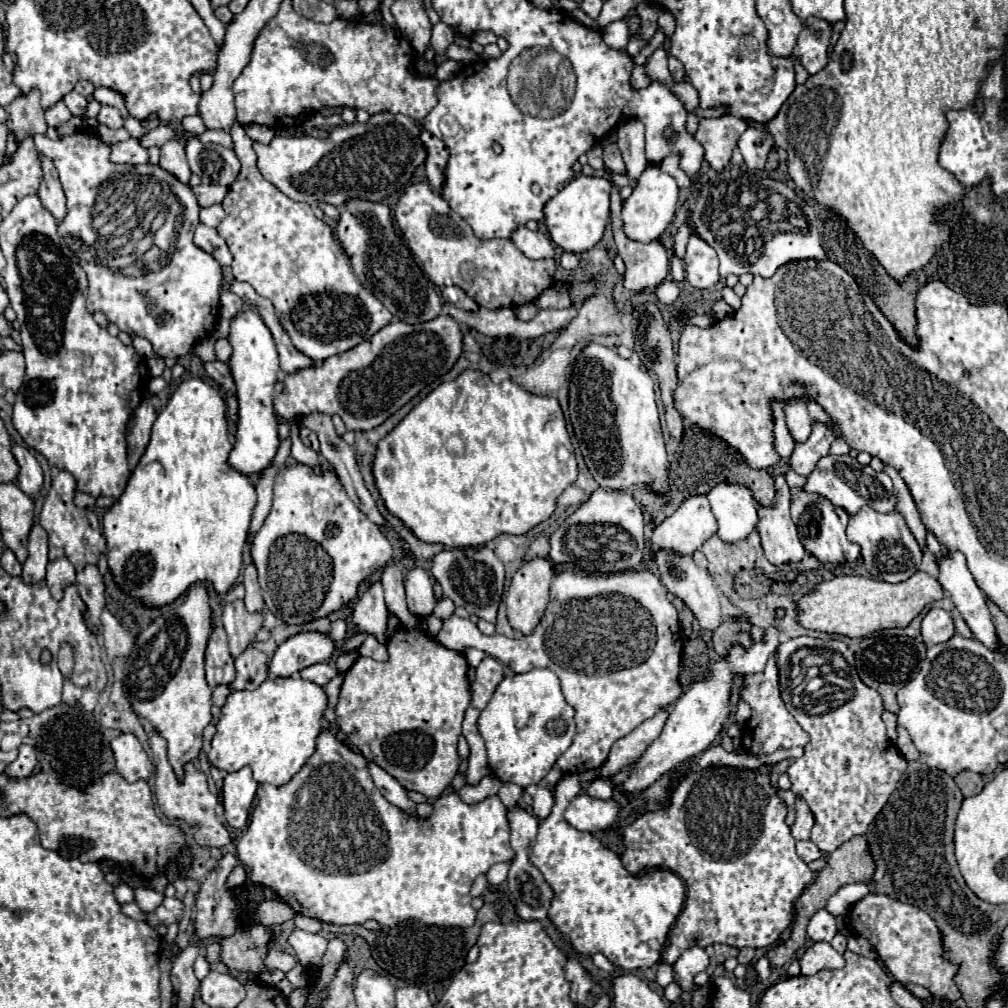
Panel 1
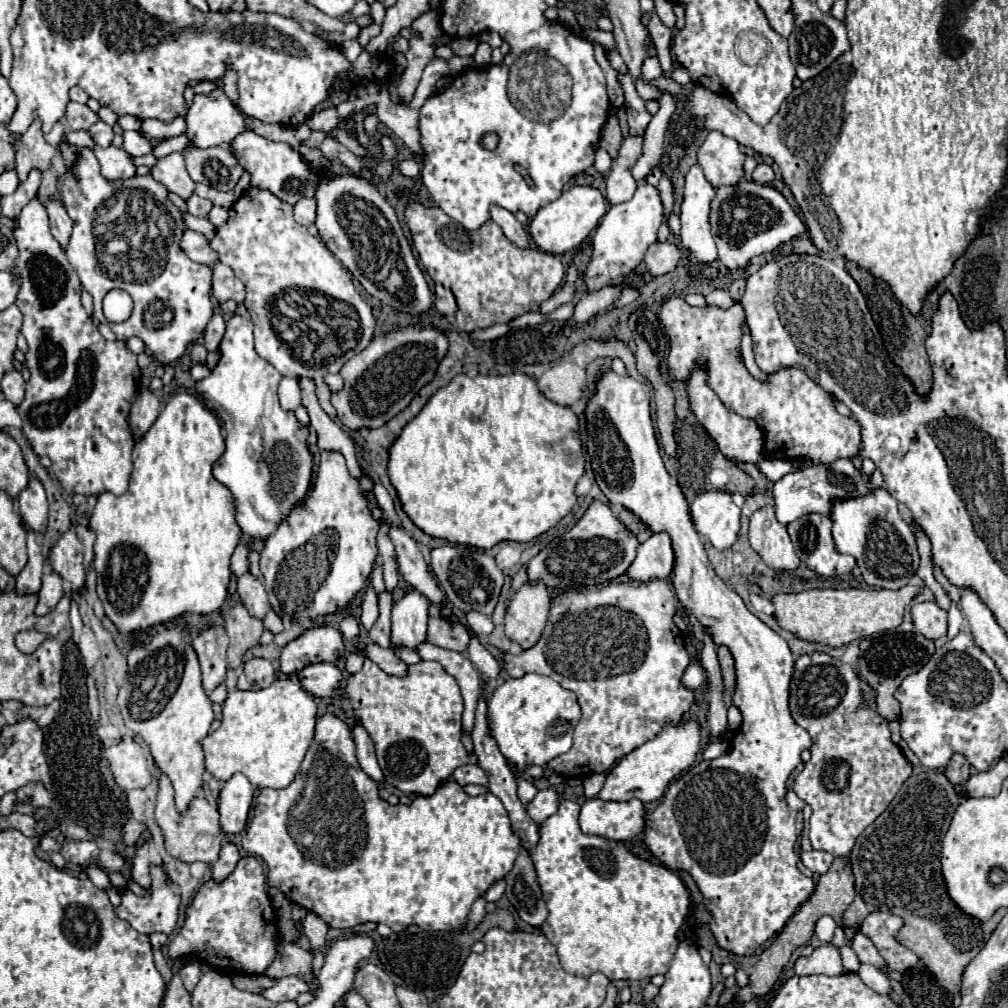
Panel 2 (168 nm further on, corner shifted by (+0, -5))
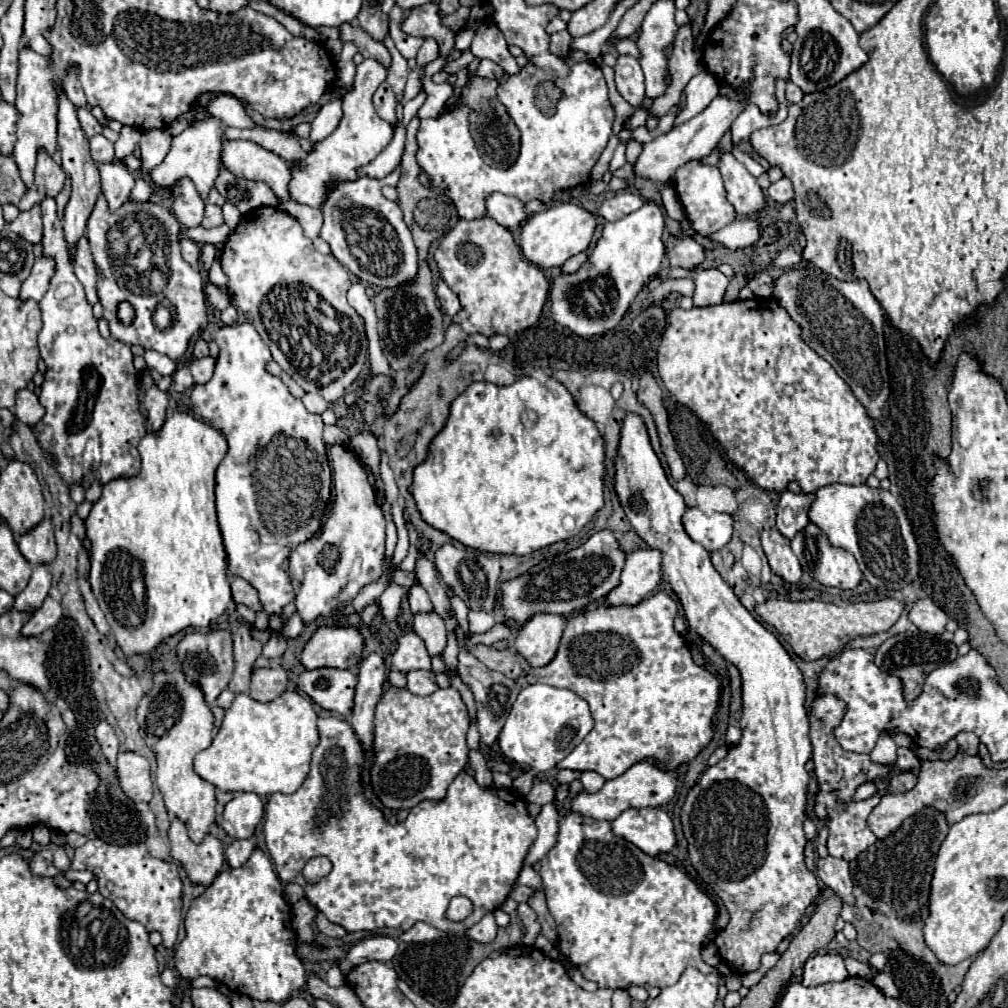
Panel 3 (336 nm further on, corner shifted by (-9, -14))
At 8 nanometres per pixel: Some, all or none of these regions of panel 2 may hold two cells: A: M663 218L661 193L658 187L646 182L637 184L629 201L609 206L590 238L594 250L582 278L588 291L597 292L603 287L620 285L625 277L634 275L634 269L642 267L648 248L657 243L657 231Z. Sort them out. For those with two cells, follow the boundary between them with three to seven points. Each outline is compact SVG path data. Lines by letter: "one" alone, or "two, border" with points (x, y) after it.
A: one

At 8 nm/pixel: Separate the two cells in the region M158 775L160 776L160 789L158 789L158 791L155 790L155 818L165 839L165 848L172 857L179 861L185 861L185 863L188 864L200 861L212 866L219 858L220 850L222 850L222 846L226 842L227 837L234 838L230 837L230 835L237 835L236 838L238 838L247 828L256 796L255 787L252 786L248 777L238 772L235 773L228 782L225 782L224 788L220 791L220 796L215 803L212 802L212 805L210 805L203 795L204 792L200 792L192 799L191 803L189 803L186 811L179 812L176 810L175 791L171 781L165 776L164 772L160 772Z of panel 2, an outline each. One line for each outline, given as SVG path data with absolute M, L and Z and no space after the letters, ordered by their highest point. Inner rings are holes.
M164 772L158 775L160 776L160 789L155 790L155 818L165 839L165 848L172 857L179 861L185 861L188 864L200 861L212 866L219 858L220 850L227 840L220 828L220 815L216 803L212 802L210 805L203 795L204 792L200 792L189 803L186 811L179 812L176 810L175 791L171 781Z
M239 772L223 787L215 801L220 815L220 828L226 837L234 838L230 835L237 835L238 838L248 826L256 790L248 777Z

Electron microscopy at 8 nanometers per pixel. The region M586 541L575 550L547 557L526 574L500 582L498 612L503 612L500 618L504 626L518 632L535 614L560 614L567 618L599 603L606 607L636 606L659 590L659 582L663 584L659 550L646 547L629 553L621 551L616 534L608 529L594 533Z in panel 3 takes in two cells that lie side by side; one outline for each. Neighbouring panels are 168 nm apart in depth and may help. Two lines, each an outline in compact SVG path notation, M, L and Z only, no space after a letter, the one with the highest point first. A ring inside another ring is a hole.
M608 529L594 533L582 546L547 557L531 569L512 580L500 582L501 604L498 612L504 626L514 632L535 614L560 614L565 618L582 611L590 605L599 604L620 581L626 552L621 551L616 534Z
M649 547L633 550L626 553L619 584L604 596L601 604L606 607L636 606L659 590L659 582L664 582L661 552Z

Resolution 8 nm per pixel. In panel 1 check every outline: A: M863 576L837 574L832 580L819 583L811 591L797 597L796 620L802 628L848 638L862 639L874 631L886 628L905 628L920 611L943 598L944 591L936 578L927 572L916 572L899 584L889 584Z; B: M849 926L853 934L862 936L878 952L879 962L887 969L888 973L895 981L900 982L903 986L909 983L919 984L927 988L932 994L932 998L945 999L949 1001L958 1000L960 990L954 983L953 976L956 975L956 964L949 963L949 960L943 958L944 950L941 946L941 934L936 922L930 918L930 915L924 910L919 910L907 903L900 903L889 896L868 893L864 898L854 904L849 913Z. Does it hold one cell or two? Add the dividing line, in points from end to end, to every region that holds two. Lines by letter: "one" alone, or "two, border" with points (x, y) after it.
A: one
B: one

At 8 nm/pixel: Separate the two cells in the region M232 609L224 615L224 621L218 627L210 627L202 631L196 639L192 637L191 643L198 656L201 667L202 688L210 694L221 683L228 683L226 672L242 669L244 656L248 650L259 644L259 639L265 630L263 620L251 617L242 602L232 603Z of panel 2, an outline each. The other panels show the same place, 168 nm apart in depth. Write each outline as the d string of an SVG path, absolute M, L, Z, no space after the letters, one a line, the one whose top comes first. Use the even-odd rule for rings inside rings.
M242 602L232 603L232 609L224 615L221 621L229 638L227 649L227 664L230 671L242 669L244 656L248 650L259 644L259 639L265 630L263 620L251 617Z
M210 627L202 631L196 639L191 639L192 647L198 656L201 667L202 688L210 694L221 683L228 683L226 672L230 673L227 664L229 638L225 627Z

